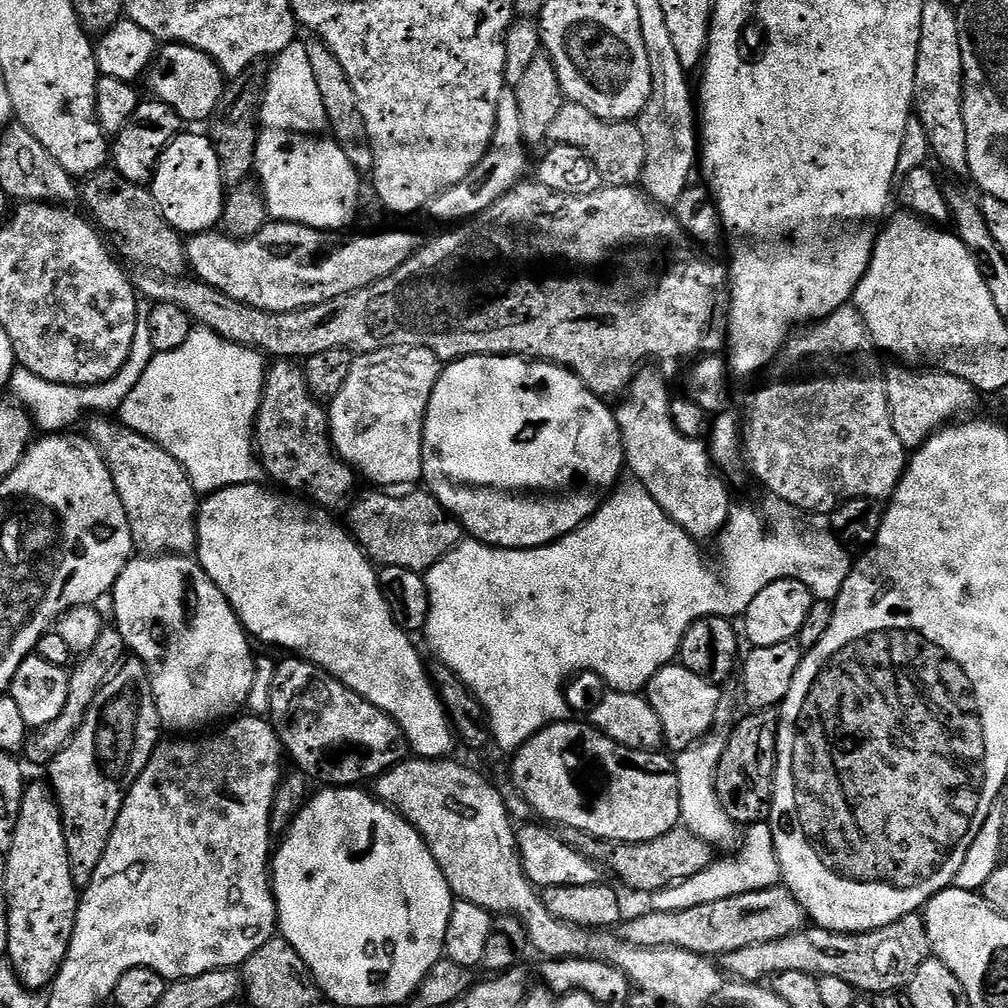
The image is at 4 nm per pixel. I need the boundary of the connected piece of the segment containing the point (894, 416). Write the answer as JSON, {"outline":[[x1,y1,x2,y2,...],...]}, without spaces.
{"outline":[[912,366,896,367,900,368,889,367,884,373,886,402,890,406,890,422,894,422,894,434,898,434,898,442,902,442,906,450,922,447,935,432,945,427,946,422,967,417,971,413,968,411,976,404,976,388,954,374,935,370,917,371]]}

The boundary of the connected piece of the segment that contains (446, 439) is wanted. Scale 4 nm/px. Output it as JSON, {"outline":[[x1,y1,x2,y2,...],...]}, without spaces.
{"outline":[[506,355,467,356,464,360,453,360,441,371,430,394,428,413,424,416,423,483,471,539,491,544,493,548,544,548,586,523,609,499,612,489,621,479,620,471,625,471,624,447,616,425,616,413,604,404,607,403,595,396,569,368,560,364,545,364,522,356]]}

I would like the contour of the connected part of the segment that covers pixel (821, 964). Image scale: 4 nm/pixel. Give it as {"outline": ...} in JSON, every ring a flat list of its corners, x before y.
{"outline":[[913,914,876,932,831,932,825,928,805,926,786,938,734,950,719,957,718,964,731,979,743,980,746,984,768,982,773,976,795,970,797,974,810,974,817,978,842,978,842,982,850,982,850,986,860,994,883,994,907,989,918,966,931,956,932,947,924,929,924,917]]}

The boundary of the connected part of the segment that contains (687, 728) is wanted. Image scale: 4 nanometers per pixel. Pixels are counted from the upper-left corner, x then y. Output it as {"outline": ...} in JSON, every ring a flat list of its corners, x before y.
{"outline":[[678,662,670,663,665,668,660,668,658,674,654,674,654,678,647,686,646,698,650,702,654,714,658,714,658,722,662,722,664,739,667,747,673,748,673,753,679,754,684,749,692,747,696,741,703,740,712,731,718,720,716,711,720,708,720,691,721,689,711,680,704,680,698,674,690,674,690,670,686,670]]}

